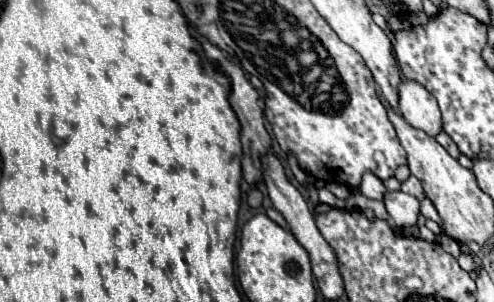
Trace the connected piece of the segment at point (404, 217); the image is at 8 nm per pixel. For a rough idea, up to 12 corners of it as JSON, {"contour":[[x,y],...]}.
{"contour":[[387,192],[385,206],[397,226],[415,226],[421,202]]}

